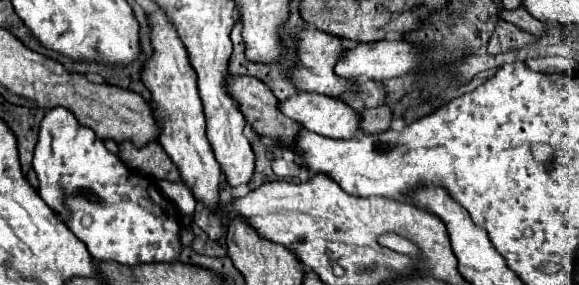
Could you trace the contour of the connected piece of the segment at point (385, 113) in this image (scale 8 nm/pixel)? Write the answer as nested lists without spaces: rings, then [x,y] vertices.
[[[375,106],[375,108],[365,108],[363,112],[359,112],[361,122],[359,122],[359,130],[365,134],[377,134],[377,132],[385,132],[391,126],[391,110],[389,106]]]

